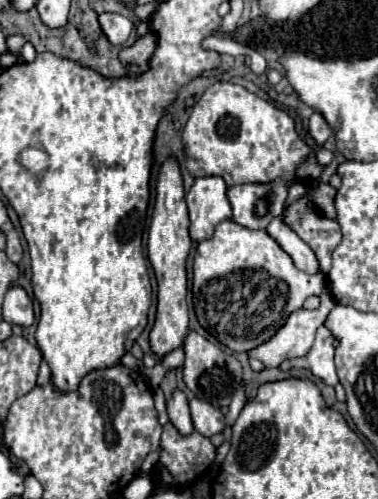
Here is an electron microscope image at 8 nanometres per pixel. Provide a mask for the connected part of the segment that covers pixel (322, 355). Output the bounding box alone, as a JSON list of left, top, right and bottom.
[279,325,339,387]

